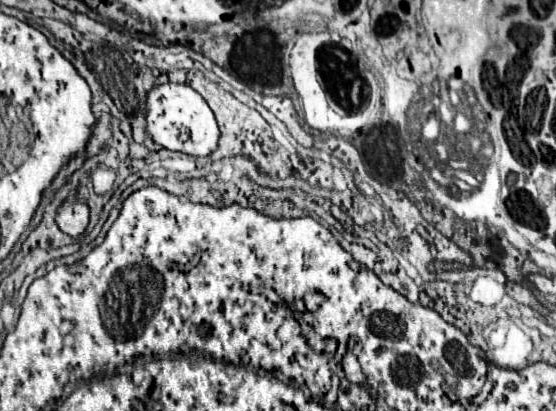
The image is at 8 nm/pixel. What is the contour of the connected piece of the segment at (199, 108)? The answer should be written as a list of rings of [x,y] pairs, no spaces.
[[[157,84],[147,92],[147,102],[145,102],[145,120],[147,120],[147,136],[167,148],[167,150],[177,150],[185,152],[191,156],[207,156],[217,148],[219,132],[217,132],[217,122],[207,106],[207,102],[191,88],[185,84]]]

